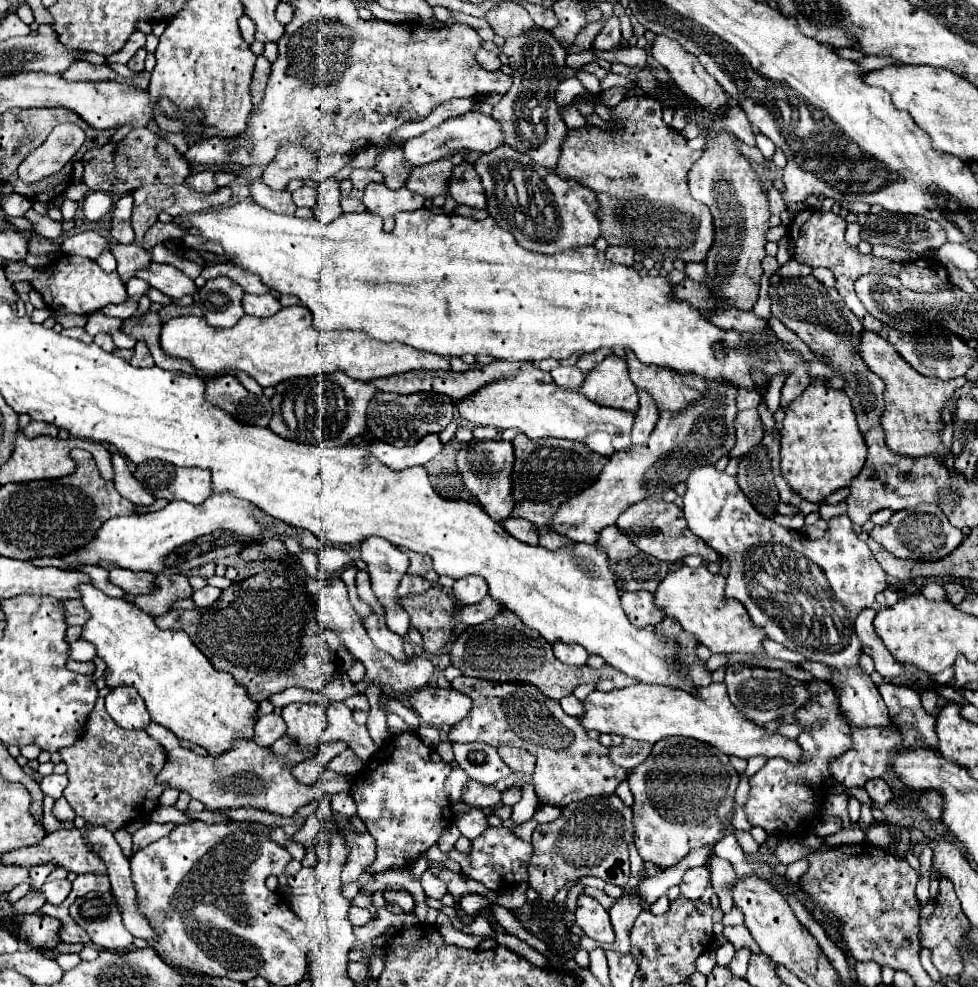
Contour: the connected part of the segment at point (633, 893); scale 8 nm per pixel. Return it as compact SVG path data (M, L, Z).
M624 887L622 897L610 907L610 919L616 931L616 941L602 945L602 949L614 949L618 953L630 953L630 929L642 911L642 895L636 887Z

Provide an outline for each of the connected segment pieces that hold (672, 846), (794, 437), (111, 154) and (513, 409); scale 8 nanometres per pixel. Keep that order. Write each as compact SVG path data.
M668 737L652 747L652 755L648 755L644 763L628 771L628 785L634 793L634 843L644 861L652 861L666 869L684 859L690 849L716 843L724 837L722 829L734 805L738 773L732 769L728 755L720 753L718 749L694 739Z
M812 379L806 391L790 403L782 425L780 469L782 477L800 497L822 503L836 489L848 487L862 471L866 443L858 431L852 403L844 391L826 389L824 379Z
M142 127L132 129L124 139L112 141L104 147L94 147L84 153L84 177L82 181L92 191L104 191L110 195L124 195L132 189L146 187L150 183L182 183L190 175L190 165L174 145L160 139L154 131Z
M524 363L514 377L500 377L490 385L474 391L470 397L464 397L456 403L458 413L466 419L468 427L486 427L492 425L496 429L518 429L528 439L542 437L564 437L582 441L586 435L594 431L606 431L610 435L616 433L616 451L630 449L630 431L634 423L634 415L610 407L602 407L594 401L588 401L582 393L562 391L554 385L550 373L538 369L534 363Z

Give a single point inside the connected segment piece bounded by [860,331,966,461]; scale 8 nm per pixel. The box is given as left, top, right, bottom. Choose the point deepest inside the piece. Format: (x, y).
(912, 422)

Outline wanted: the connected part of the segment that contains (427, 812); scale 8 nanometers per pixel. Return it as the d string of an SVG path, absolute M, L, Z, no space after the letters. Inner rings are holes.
M400 733L390 739L360 771L350 793L358 807L358 817L376 839L376 861L368 873L376 875L388 869L408 867L426 849L438 843L442 831L450 825L450 801L444 795L444 781L452 767L440 755L426 747L416 733Z

